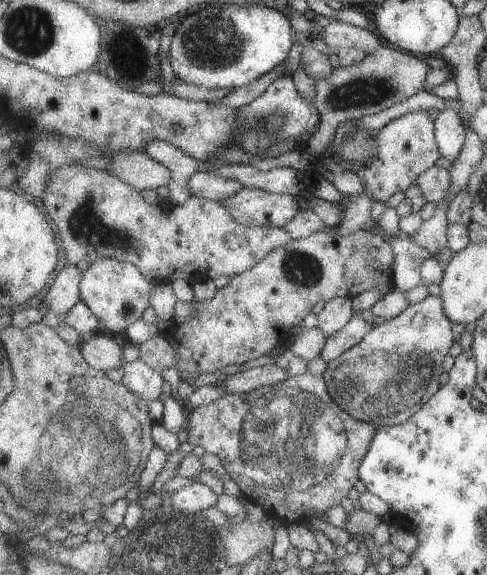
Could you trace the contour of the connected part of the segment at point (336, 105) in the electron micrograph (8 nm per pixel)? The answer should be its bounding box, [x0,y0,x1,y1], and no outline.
[303,42,432,155]

